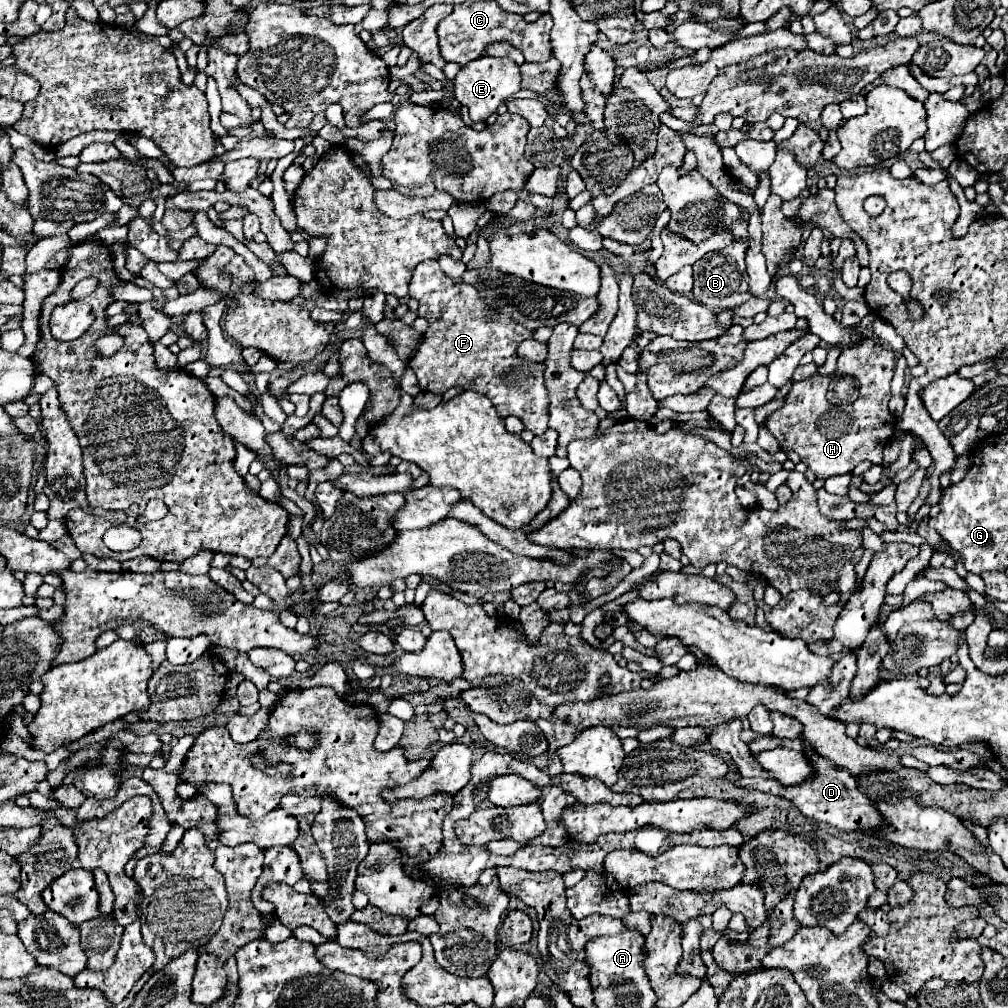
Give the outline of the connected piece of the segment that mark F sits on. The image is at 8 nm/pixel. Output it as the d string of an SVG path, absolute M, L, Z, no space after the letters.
M437 260L421 262L415 268L413 278L409 282L409 296L419 302L417 314L429 322L429 330L425 332L425 338L423 338L419 350L409 360L409 366L413 368L413 372L417 376L419 388L423 392L433 392L439 396L453 386L461 386L463 390L475 390L479 394L485 394L493 402L493 406L501 418L517 416L525 424L525 428L531 430L535 436L543 434L547 430L547 420L549 420L549 398L547 398L547 390L543 386L543 364L537 364L531 360L523 362L517 356L517 344L531 338L533 332L527 330L525 326L513 322L507 314L499 314L499 318L493 322L483 320L485 312L491 310L491 306L487 306L481 300L481 296L477 294L477 290L473 286L469 286L461 280L449 280L441 272Z

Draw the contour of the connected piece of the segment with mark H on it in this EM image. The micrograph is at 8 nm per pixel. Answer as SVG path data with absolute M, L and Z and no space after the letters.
M863 338L859 346L847 346L847 350L841 352L835 370L835 376L851 376L859 384L857 402L849 406L829 404L825 396L833 378L815 374L791 386L783 406L765 420L765 426L777 438L781 448L795 450L801 456L801 462L807 464L819 480L835 474L847 474L863 460L881 464L883 446L893 438L895 426L895 418L887 410L893 366L895 354L891 348L877 346L875 338Z

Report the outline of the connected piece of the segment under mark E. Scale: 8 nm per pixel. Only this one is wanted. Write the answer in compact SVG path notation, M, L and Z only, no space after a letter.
M481 56L477 60L471 60L467 66L459 70L453 82L455 82L455 98L469 108L469 116L473 122L487 120L497 110L499 104L503 104L515 92L521 90L519 66L509 58L493 58L493 56Z

